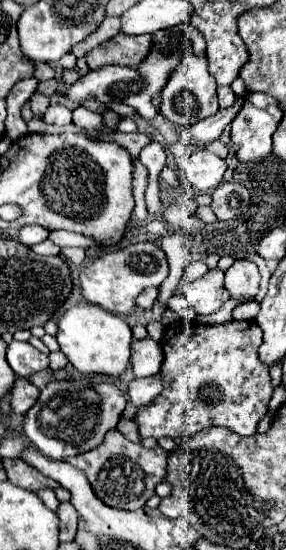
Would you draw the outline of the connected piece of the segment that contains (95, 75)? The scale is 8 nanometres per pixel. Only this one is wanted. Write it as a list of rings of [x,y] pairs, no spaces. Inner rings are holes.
[[[190,22],[178,24],[178,26],[168,28],[168,30],[154,32],[150,52],[138,66],[134,66],[134,68],[130,68],[130,66],[104,66],[98,70],[90,70],[76,84],[72,84],[68,88],[66,96],[76,104],[82,100],[98,100],[102,104],[122,102],[122,104],[132,106],[142,118],[152,120],[158,116],[158,110],[154,106],[154,96],[162,92],[172,70],[176,70],[176,66],[180,64],[184,54],[196,54],[196,56],[206,54],[204,36],[196,28],[192,28]],[[158,82],[160,82],[160,88],[154,88],[154,86],[158,86]]]

